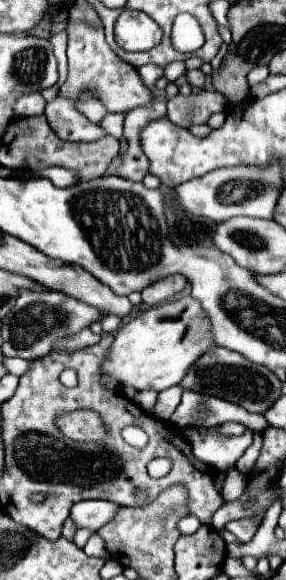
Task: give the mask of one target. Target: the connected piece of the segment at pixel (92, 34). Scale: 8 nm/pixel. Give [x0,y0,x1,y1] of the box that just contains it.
[58,22,152,112]

